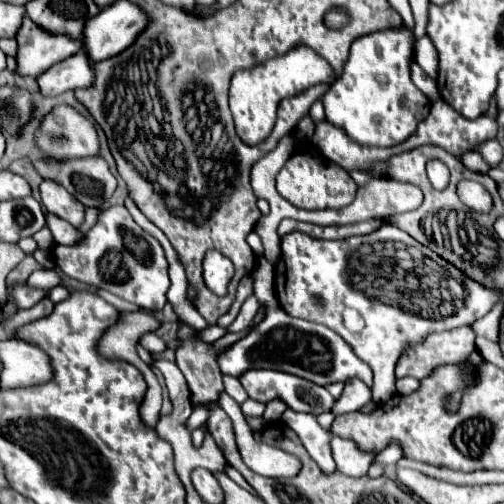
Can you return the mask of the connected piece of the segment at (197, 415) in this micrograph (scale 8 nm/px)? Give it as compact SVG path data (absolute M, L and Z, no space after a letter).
M206 407L196 408L187 421L187 428L193 431L205 424L209 411Z

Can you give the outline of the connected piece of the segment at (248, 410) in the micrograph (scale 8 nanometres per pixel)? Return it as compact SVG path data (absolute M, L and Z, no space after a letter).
M247 399L247 401L241 405L241 409L243 409L243 415L247 415L247 417L261 417L263 411L265 411L265 405L263 405L263 403L257 403L257 401L253 401L253 399Z

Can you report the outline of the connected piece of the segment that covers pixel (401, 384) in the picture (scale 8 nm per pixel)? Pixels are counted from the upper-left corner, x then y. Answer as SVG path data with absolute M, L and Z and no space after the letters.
M404 377L396 380L397 392L401 395L409 395L419 388L419 381L412 377Z

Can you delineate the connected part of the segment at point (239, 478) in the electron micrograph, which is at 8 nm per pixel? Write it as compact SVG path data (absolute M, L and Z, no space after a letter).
M227 465L225 471L226 475L233 479L233 481L235 481L239 486L243 487L250 493L253 493L253 495L259 497L257 493L255 493L255 490L247 483L247 481L245 481L243 476L237 470L235 470L230 465Z

